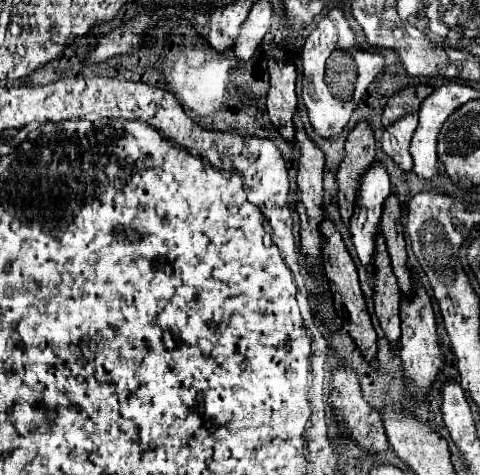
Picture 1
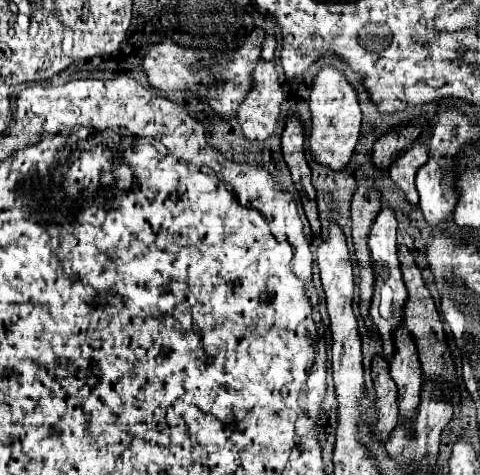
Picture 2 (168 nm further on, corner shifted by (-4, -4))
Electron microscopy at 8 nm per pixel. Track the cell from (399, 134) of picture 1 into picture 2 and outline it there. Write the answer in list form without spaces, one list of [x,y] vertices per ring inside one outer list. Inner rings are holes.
[[[416,141],[406,153],[402,153],[402,155],[392,163],[392,169],[388,171],[388,173],[390,173],[390,179],[404,191],[406,201],[408,201],[410,205],[418,205],[418,191],[416,191],[416,185],[414,185],[414,177],[416,177],[416,171],[418,171],[426,161],[428,161],[426,143]]]

